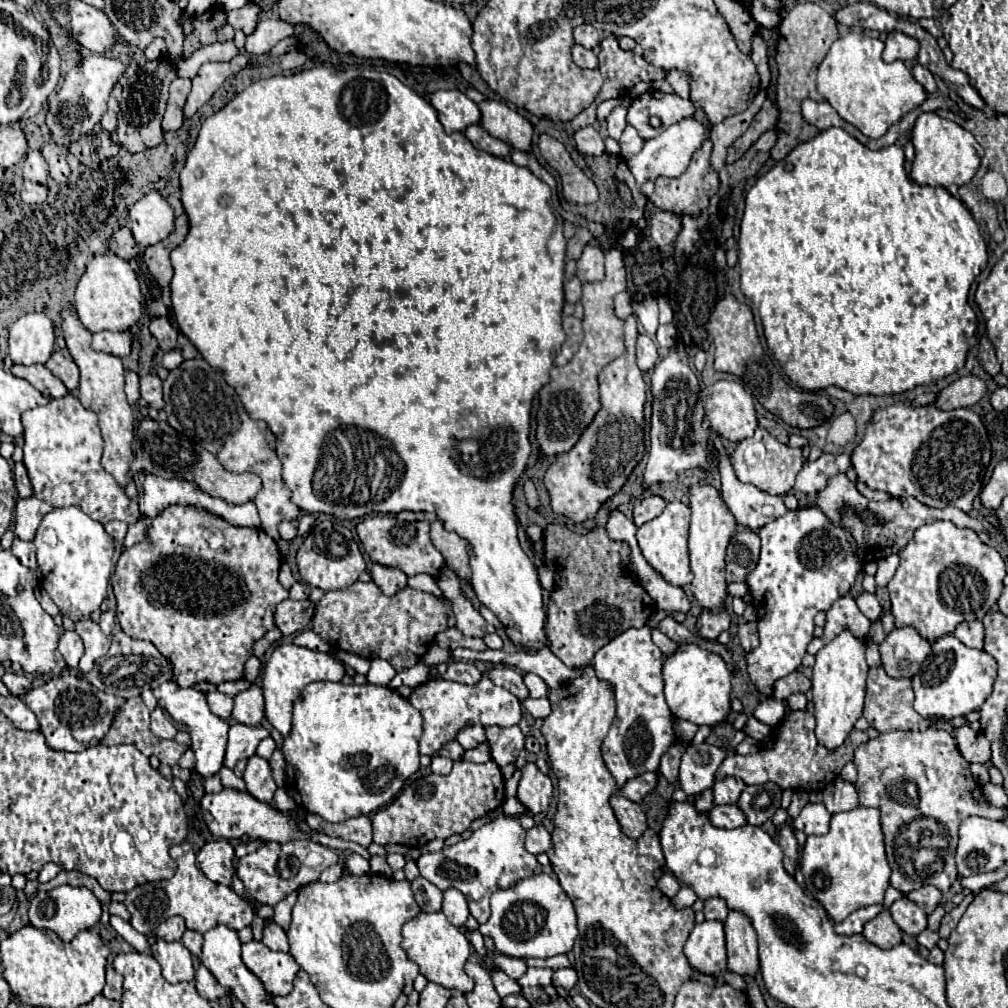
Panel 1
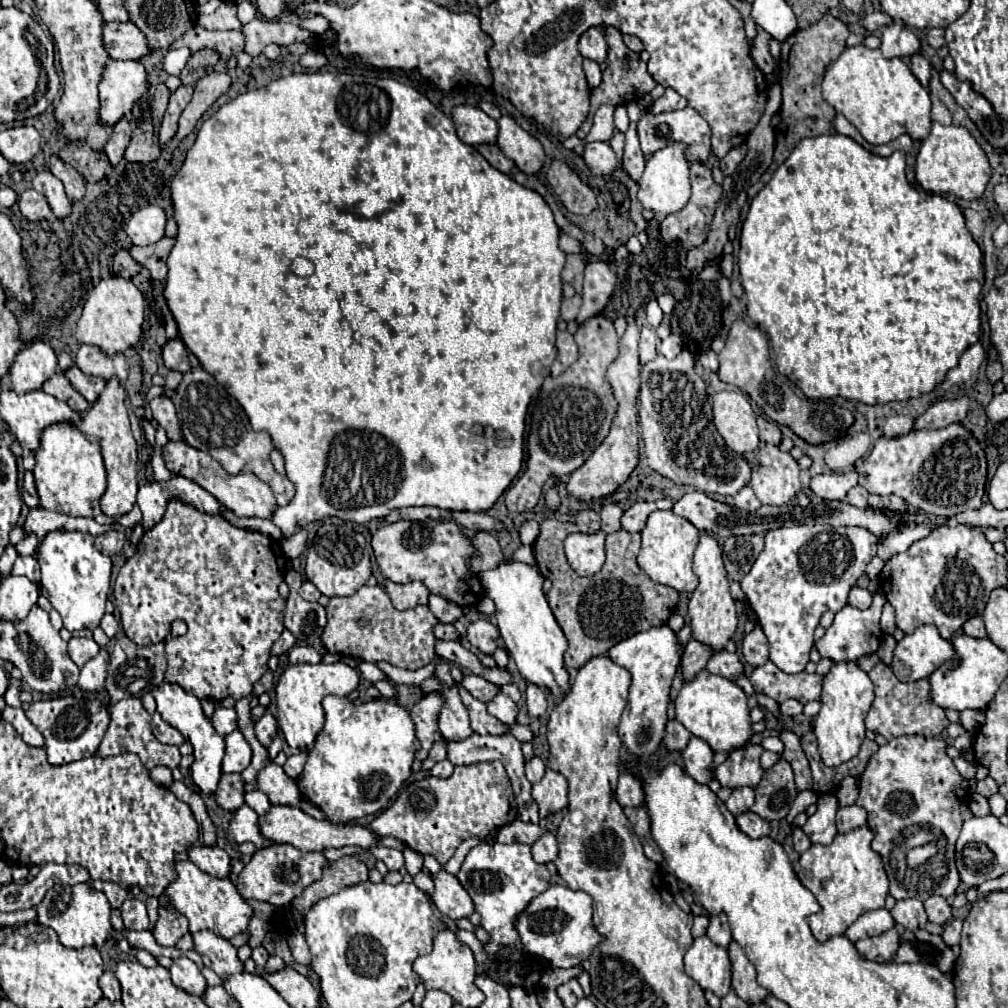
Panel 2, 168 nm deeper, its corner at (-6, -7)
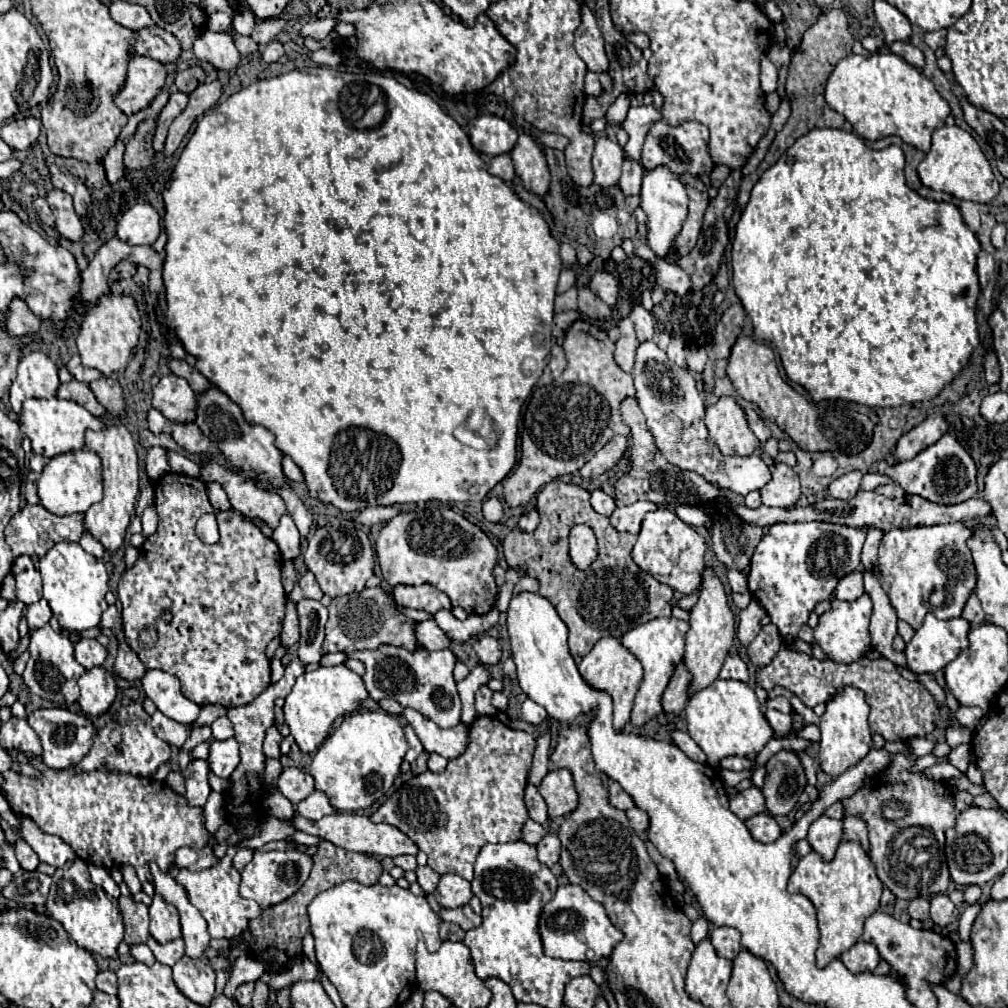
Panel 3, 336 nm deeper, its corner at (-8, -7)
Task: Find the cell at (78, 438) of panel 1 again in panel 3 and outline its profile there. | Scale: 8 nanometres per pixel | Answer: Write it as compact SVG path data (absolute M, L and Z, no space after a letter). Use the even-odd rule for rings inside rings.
M87 448L51 458L49 464L43 468L41 478L37 482L37 494L41 498L41 504L57 516L85 512L89 506L97 504L103 498L101 460L97 458L97 454L93 454Z

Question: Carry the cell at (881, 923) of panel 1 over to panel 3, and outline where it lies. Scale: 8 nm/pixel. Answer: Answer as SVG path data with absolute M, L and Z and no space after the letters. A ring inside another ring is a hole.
M859 940L857 944L853 944L847 952L841 954L839 958L849 972L853 974L859 974L859 972L873 972L875 966L879 964L879 954L877 954L877 948L869 942L863 942Z

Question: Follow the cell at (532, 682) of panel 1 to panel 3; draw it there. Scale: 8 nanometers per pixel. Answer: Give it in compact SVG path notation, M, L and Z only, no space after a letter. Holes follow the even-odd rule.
M525 700L523 702L523 708L521 708L521 714L523 714L523 720L525 722L529 722L529 724L541 724L545 718L547 718L547 712L545 712L545 708L543 706L539 706L537 702L533 702L533 700Z

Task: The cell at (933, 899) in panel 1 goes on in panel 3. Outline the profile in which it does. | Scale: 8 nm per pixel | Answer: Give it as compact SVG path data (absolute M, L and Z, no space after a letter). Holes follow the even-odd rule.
M935 894L931 898L931 920L937 926L949 926L959 918L959 910L947 898L947 894Z

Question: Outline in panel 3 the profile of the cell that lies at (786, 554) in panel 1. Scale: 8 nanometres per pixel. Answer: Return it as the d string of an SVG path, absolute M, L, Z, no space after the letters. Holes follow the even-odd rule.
M779 522L761 538L751 558L749 590L781 630L785 646L797 638L815 604L831 598L839 578L857 570L863 542L865 534L859 528L829 522Z

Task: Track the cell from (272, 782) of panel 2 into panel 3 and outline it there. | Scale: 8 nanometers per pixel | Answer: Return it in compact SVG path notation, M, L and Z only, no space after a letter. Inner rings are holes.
M285 768L281 772L281 776L279 776L277 788L285 798L289 798L293 804L297 804L315 790L313 784L315 784L313 776L307 774L305 770L301 770L301 768Z

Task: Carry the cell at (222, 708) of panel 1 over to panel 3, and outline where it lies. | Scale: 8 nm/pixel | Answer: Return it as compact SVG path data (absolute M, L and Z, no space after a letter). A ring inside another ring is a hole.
M227 716L217 718L217 720L211 724L211 732L213 732L213 738L215 738L215 740L233 738L233 724L229 722Z

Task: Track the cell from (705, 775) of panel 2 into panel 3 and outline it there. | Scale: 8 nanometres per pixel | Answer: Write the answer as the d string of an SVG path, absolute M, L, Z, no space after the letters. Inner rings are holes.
M673 730L671 732L671 740L673 740L673 744L677 744L689 758L693 758L695 762L705 762L705 754L703 754L703 750L693 742L693 738L687 734L687 732L683 732L683 730Z

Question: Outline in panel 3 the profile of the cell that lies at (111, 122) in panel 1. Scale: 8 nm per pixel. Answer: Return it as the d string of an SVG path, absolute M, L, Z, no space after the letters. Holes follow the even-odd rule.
M117 142L117 144L107 152L107 156L105 156L105 160L103 160L109 184L115 184L115 182L123 176L123 172L125 172L123 150L125 150L125 144L123 144L123 142Z

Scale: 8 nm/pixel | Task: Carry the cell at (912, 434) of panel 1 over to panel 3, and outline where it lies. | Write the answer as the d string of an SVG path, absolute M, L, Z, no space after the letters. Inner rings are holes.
M949 434L941 436L939 442L925 448L921 454L917 454L909 462L891 464L885 470L887 476L891 476L907 494L917 494L923 498L929 498L931 502L965 502L975 496L977 492L977 470L973 458L965 452L965 448Z

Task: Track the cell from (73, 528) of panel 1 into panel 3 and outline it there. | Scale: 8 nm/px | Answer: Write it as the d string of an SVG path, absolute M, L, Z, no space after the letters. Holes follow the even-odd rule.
M59 542L39 560L39 572L43 578L43 598L63 628L81 632L101 622L101 614L107 608L105 594L109 590L109 574L101 560L89 556L79 544Z

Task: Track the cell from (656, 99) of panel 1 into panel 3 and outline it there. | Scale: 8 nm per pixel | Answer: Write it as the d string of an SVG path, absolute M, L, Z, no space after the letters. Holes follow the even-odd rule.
M655 122L645 138L645 144L643 144L641 166L645 170L663 166L677 176L687 172L691 176L703 178L713 170L713 160L709 156L707 142L709 142L709 130L707 130L707 126L703 126L699 122L685 122L681 126L669 126L665 122Z

